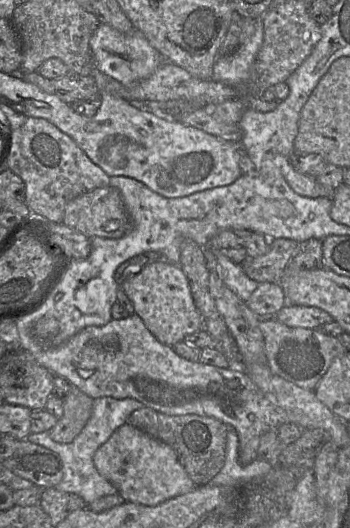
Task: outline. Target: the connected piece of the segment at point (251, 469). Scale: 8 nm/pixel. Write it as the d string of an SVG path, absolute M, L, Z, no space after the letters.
M229 428L226 438L224 466L207 484L236 491L263 478L272 470L273 467L267 461L258 458L248 465L240 464L238 446L238 434L234 429Z

